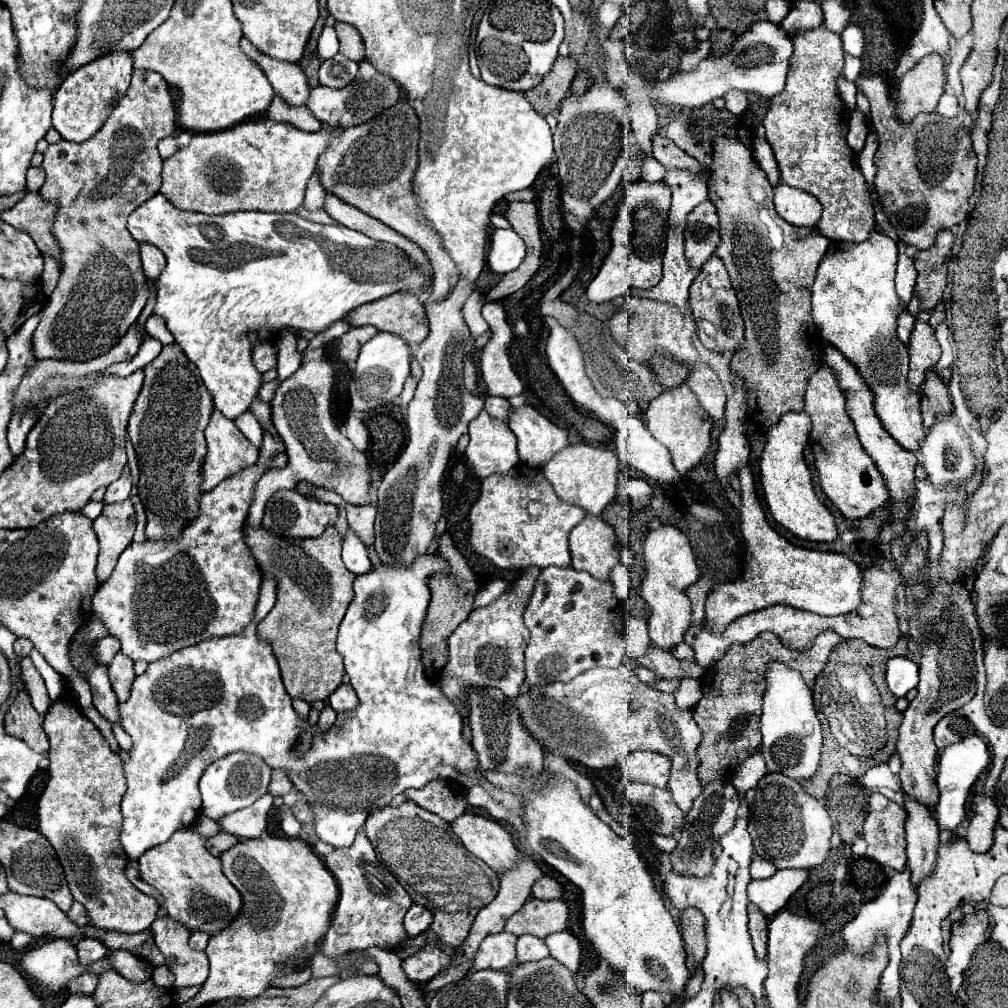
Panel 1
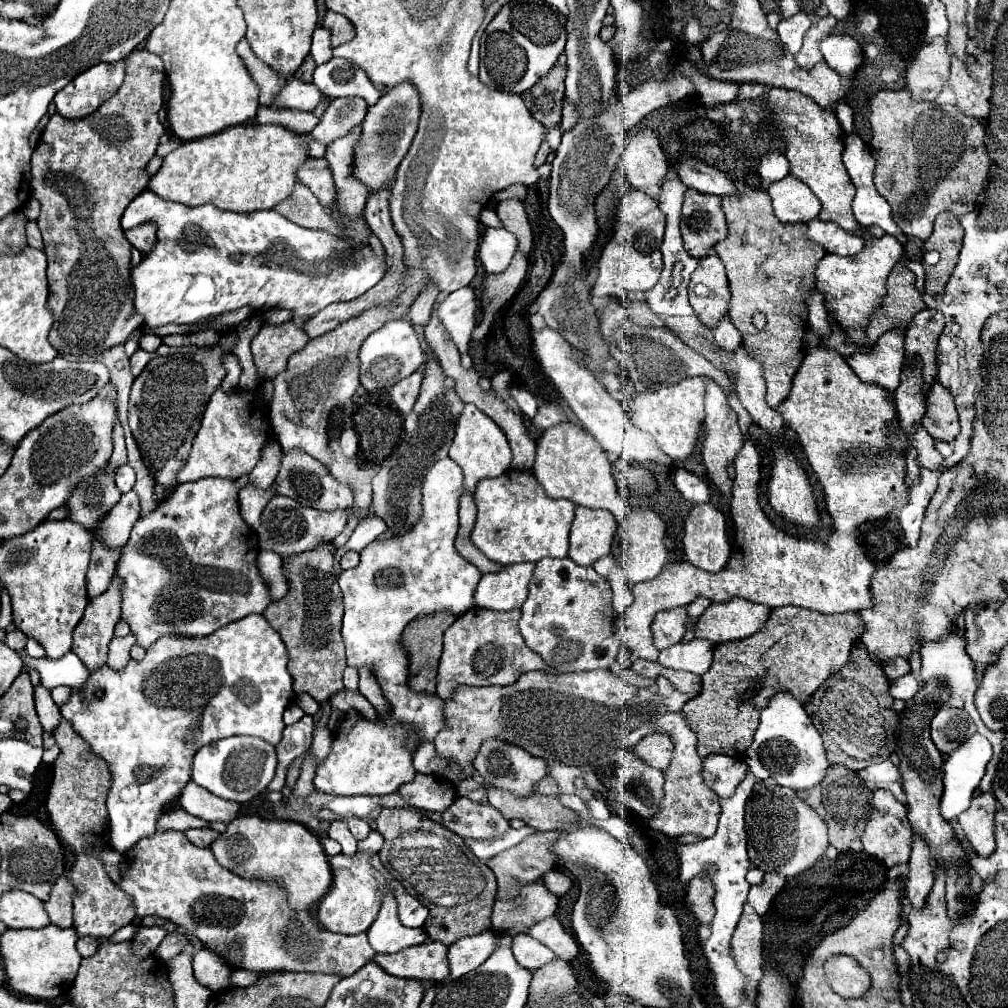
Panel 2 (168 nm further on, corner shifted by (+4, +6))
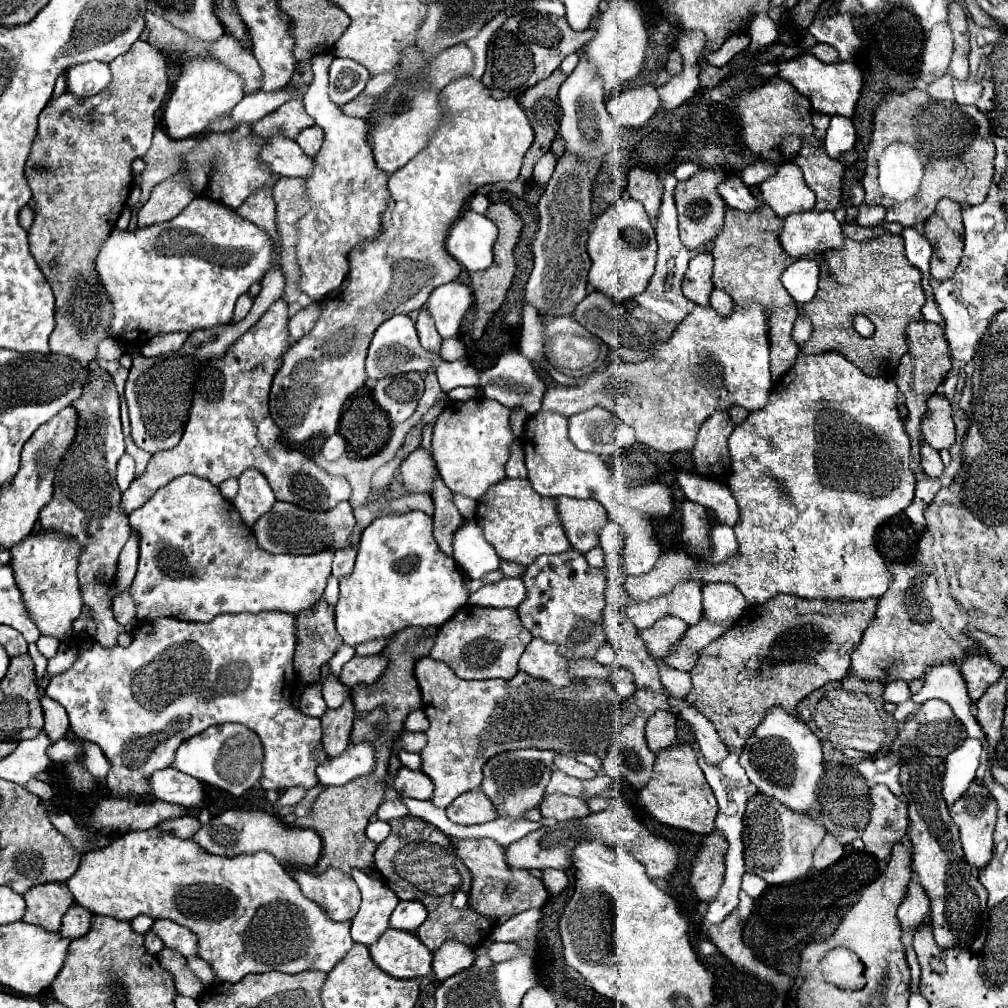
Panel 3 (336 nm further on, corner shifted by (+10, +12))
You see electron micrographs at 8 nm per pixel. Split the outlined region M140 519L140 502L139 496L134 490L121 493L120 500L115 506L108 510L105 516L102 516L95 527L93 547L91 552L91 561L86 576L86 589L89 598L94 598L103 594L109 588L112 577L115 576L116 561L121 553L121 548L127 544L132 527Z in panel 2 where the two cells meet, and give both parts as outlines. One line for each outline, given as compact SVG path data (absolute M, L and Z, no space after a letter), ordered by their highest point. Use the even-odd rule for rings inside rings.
M134 490L121 493L120 500L102 516L95 527L94 538L109 549L121 549L127 544L132 527L140 519L139 496Z
M93 539L91 561L86 576L86 589L89 598L103 594L115 576L116 561L121 549L109 549L99 540Z

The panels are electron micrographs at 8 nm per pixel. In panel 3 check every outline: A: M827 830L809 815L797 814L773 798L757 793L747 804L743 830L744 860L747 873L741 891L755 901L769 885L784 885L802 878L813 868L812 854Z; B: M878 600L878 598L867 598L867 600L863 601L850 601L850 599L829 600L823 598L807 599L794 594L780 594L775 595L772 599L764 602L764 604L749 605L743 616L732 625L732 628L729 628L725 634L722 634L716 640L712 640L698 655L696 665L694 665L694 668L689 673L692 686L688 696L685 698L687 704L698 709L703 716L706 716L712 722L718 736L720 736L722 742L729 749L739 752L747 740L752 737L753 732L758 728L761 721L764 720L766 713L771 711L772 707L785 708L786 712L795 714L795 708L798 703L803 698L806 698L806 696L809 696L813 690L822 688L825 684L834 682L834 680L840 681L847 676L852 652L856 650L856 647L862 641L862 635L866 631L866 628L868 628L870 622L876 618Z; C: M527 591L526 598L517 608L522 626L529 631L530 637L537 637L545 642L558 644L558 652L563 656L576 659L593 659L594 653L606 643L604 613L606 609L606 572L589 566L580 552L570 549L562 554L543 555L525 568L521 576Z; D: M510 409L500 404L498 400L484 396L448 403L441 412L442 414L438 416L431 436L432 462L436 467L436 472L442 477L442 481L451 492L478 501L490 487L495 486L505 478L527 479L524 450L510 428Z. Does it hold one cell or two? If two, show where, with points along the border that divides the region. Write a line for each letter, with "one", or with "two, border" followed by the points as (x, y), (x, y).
A: two, border (747, 872), (755, 873), (768, 885)
B: one
C: one
D: two, border (518, 441), (516, 440), (510, 446), (509, 458), (504, 466), (507, 477)

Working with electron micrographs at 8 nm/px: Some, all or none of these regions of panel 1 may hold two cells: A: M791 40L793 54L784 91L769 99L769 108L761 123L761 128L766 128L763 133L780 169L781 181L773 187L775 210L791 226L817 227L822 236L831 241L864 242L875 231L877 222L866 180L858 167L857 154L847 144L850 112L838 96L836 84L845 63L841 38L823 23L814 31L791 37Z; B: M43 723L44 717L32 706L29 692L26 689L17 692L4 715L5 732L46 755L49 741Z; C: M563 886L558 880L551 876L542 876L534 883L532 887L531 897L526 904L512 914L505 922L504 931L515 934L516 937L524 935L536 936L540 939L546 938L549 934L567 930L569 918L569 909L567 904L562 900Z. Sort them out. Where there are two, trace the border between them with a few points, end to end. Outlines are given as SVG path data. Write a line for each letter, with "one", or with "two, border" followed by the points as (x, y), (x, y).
A: two, border (780, 181), (809, 192), (818, 201), (822, 206), (822, 210), (816, 222), (817, 226)
B: one
C: two, border (531, 897), (546, 899), (561, 899)

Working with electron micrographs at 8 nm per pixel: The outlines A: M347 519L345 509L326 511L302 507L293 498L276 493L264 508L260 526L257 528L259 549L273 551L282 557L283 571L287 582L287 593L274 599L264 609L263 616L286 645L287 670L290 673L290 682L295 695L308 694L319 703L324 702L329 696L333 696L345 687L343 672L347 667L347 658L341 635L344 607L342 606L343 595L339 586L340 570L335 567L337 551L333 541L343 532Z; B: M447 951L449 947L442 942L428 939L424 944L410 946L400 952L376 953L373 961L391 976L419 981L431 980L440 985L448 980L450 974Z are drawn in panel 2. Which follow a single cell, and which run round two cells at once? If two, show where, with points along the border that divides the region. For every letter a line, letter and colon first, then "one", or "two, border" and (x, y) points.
A: two, border (332, 541), (322, 541), (311, 549), (305, 549), (282, 557)
B: one

